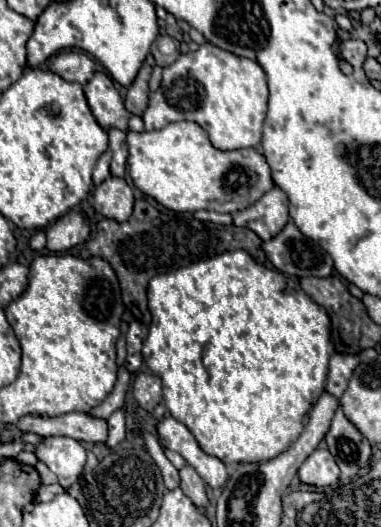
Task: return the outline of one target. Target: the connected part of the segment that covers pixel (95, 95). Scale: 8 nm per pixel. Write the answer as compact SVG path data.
M96 72L94 78L84 86L84 94L88 98L88 104L94 112L96 122L104 128L118 128L118 130L128 130L128 120L130 114L124 108L124 102L114 88L114 82L108 74Z

